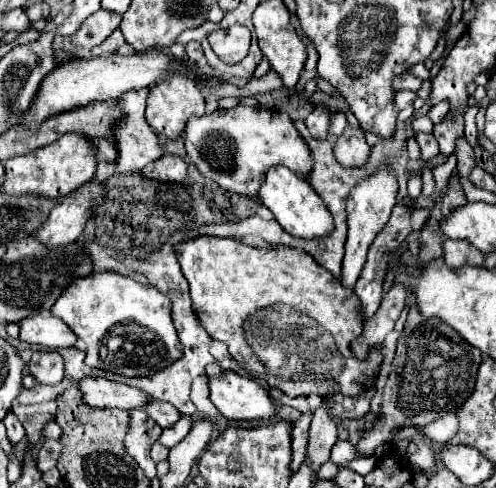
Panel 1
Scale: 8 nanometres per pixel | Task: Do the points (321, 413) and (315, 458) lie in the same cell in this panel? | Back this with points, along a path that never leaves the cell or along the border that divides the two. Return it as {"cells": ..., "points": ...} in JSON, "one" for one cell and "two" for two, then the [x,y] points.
{"cells":"one","points":[[315,436]]}

